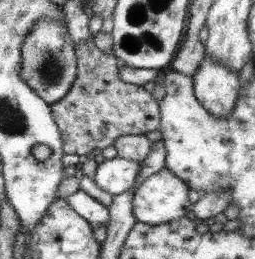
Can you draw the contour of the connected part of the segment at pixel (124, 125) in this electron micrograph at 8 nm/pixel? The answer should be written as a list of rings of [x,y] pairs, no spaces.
[[[93,38],[76,43],[75,49],[76,79],[68,93],[50,105],[62,134],[65,154],[86,155],[96,147],[103,150],[112,146],[121,135],[143,135],[161,128],[159,101],[143,86],[124,83],[120,79],[120,66],[114,55],[100,51]]]

